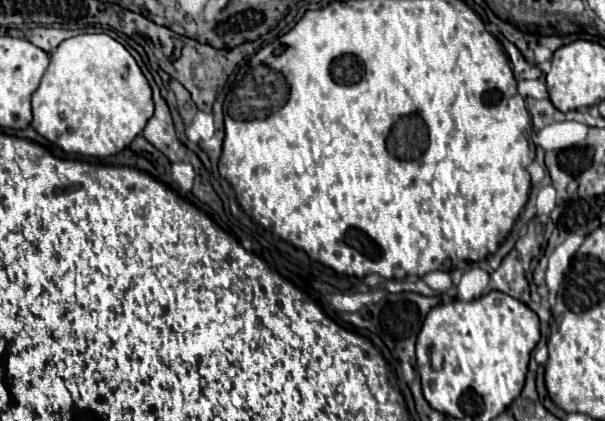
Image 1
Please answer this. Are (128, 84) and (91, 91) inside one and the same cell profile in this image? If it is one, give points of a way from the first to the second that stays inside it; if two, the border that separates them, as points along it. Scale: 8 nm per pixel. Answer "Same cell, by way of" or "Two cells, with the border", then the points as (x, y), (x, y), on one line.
Same cell, by way of (110, 89)

